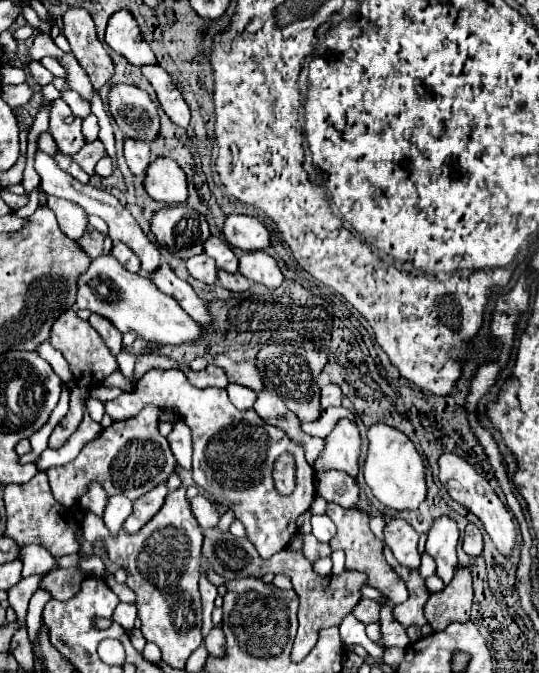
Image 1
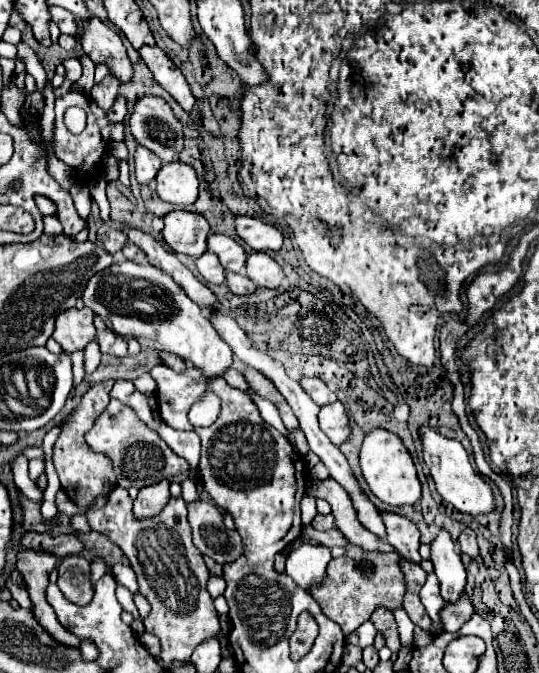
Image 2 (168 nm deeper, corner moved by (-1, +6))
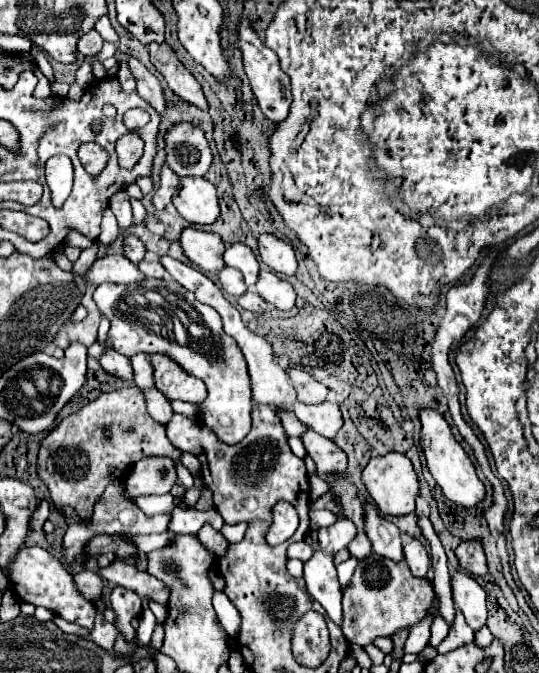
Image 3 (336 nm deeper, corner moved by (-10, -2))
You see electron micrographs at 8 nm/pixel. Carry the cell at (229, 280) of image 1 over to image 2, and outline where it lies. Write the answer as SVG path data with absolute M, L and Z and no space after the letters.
M227 273L225 283L229 285L229 289L235 295L249 295L249 293L253 293L257 289L257 285L249 277L245 277L241 273Z

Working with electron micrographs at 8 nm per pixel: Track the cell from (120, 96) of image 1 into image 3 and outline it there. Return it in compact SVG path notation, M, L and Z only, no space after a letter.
M190 123L174 125L166 135L170 169L180 177L206 177L212 165L212 151L202 129Z

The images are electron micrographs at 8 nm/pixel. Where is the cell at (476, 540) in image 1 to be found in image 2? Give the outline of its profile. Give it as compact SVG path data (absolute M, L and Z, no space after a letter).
M465 527L463 531L461 531L461 535L459 535L459 549L463 551L463 553L467 553L467 555L471 555L471 557L477 557L479 555L479 547L477 547L477 539L475 539L475 531L473 529L469 529L469 527Z

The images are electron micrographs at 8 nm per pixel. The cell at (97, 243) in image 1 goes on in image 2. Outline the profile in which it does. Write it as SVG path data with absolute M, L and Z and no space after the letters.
M103 223L103 225L99 227L99 231L97 231L97 239L103 243L103 247L105 247L107 253L115 255L117 251L123 249L123 245L125 245L125 241L127 241L127 235L123 235L123 231L119 231L119 229Z

